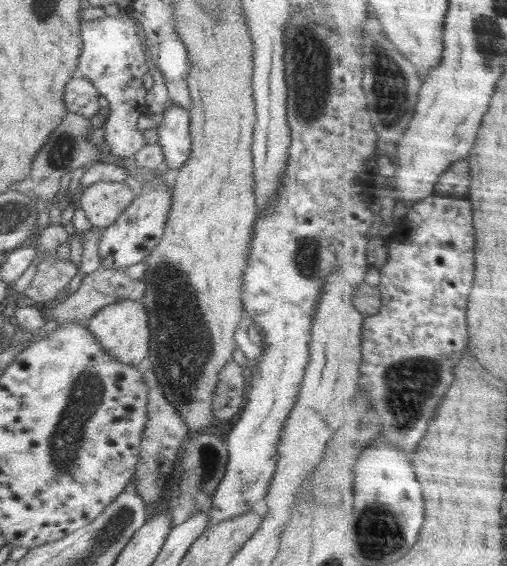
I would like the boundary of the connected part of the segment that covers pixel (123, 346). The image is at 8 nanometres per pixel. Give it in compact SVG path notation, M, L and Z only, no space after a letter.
M121 300L108 306L103 306L92 318L89 318L87 329L97 338L97 341L113 354L119 362L137 366L149 351L150 329L148 328L148 312L140 300Z

